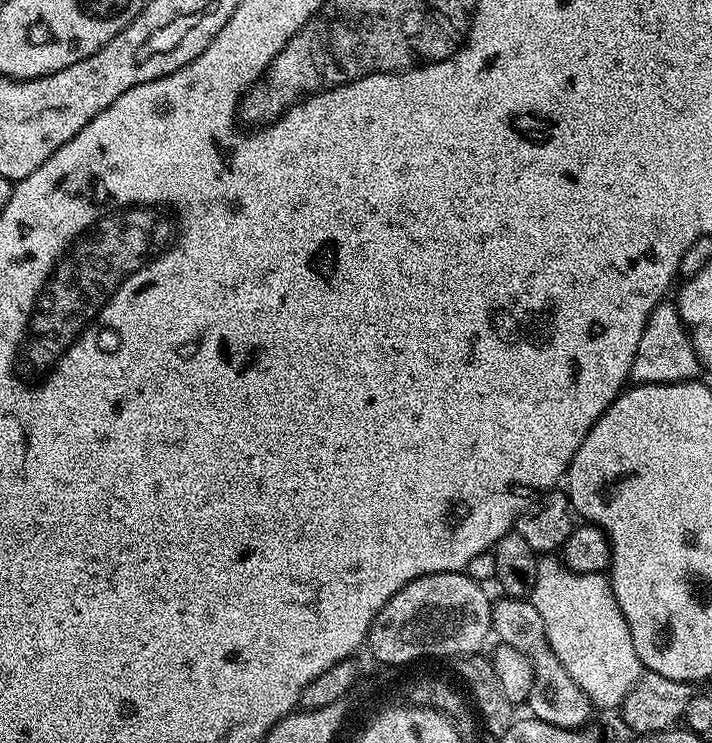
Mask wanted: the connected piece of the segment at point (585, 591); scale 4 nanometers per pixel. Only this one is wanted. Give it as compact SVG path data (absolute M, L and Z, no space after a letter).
M544 558L537 563L536 581L530 599L538 608L538 613L542 614L543 625L546 626L545 637L550 650L557 655L578 687L588 695L590 703L597 709L619 709L626 694L630 694L630 690L638 682L642 674L642 665L634 650L634 642L630 638L630 626L614 598L611 579L603 572L598 574L571 572L559 559Z

